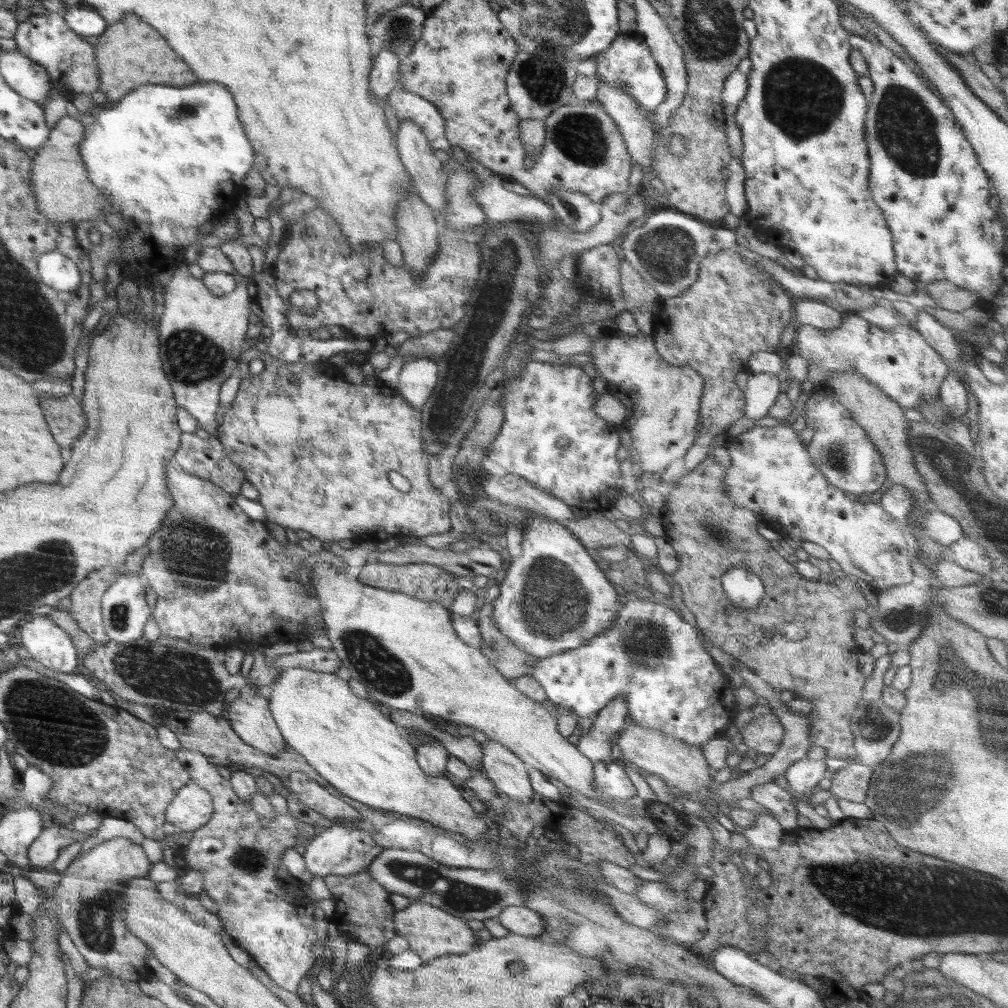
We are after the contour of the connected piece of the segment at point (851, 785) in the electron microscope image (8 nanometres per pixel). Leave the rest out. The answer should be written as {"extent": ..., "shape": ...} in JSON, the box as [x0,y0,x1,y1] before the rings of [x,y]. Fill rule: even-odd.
{"extent":[829,760,872,803],"shape":[[[857,760],[831,774],[829,790],[836,800],[841,798],[864,803],[871,787],[872,773],[872,766],[864,765]]]}

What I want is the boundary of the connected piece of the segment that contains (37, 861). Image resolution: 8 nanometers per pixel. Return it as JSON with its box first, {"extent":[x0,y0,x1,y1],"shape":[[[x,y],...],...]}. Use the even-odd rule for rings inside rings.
{"extent":[28,823,86,870],"shape":[[[53,823],[45,827],[28,849],[28,862],[34,869],[46,870],[58,858],[60,850],[70,844],[86,840],[83,832],[76,832],[69,825]]]}

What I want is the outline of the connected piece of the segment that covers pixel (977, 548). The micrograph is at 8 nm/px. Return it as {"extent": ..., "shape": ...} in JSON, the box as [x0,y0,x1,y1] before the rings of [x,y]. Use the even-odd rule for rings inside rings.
{"extent":[950,537,992,576],"shape":[[[969,537],[950,545],[950,550],[954,554],[954,563],[968,570],[990,576],[992,568],[991,561],[986,555],[985,549]]]}

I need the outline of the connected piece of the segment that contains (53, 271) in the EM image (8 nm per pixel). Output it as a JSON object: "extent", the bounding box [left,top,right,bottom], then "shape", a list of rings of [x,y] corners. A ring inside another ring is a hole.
{"extent":[38,251,83,292],"shape":[[[60,251],[40,258],[38,266],[43,283],[60,292],[75,291],[83,284],[79,265],[75,260],[62,255]]]}

